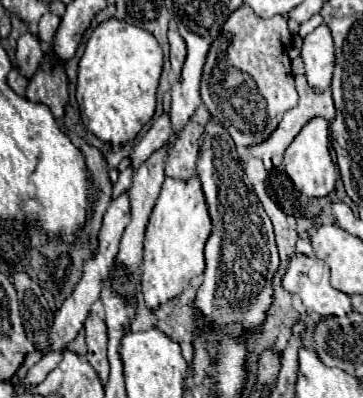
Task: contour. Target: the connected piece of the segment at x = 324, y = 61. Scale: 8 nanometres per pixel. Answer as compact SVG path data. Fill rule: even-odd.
M325 24L317 26L305 40L301 48L301 58L305 62L305 76L315 92L325 92L331 86L335 52L333 38Z

